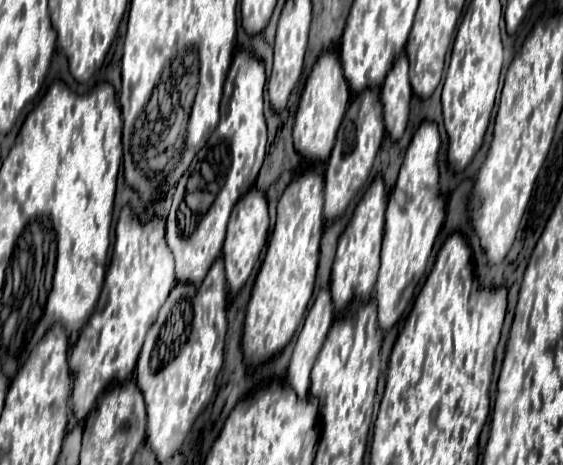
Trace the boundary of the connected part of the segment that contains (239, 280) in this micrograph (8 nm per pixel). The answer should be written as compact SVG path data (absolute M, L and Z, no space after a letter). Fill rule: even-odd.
M252 188L234 206L230 222L228 222L228 234L226 234L222 248L227 285L232 297L240 292L240 288L246 284L248 276L252 274L252 268L254 268L254 264L256 264L256 260L258 260L266 240L268 240L268 228L270 228L268 202L260 190Z

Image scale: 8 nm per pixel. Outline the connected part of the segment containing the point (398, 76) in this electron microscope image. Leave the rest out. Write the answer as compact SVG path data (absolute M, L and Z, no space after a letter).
M402 54L394 62L394 68L388 72L384 86L380 90L384 124L392 142L398 142L406 130L410 114L410 98L412 98L412 88L408 80L408 58Z

